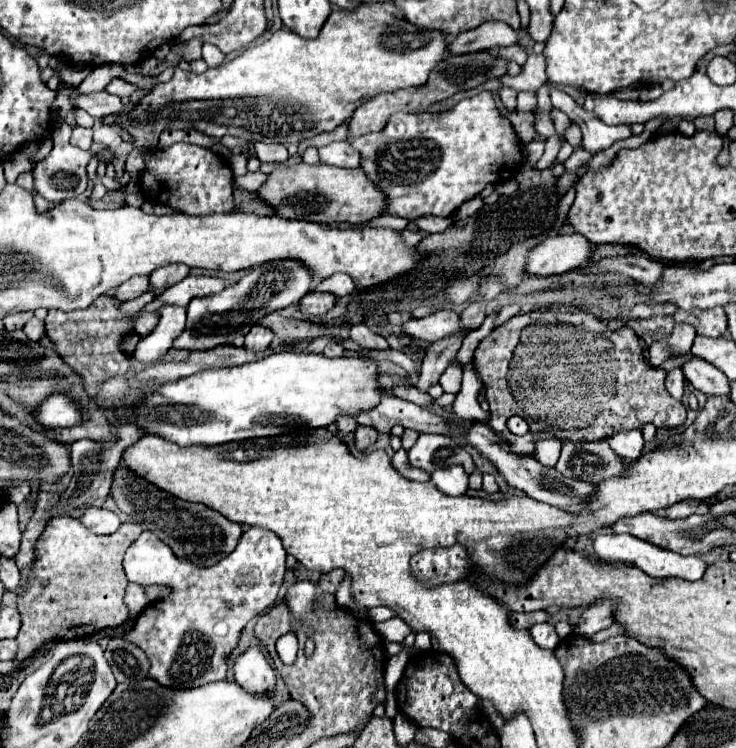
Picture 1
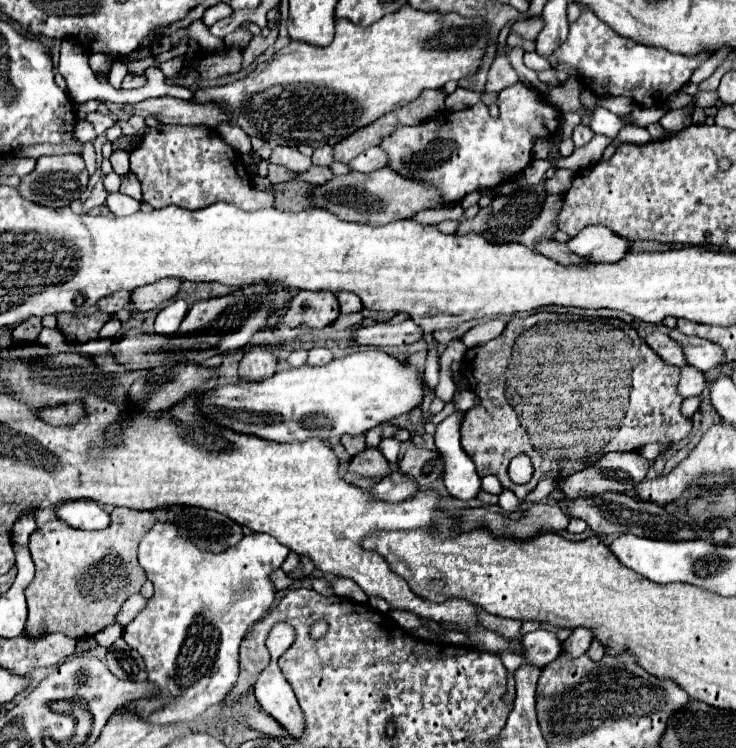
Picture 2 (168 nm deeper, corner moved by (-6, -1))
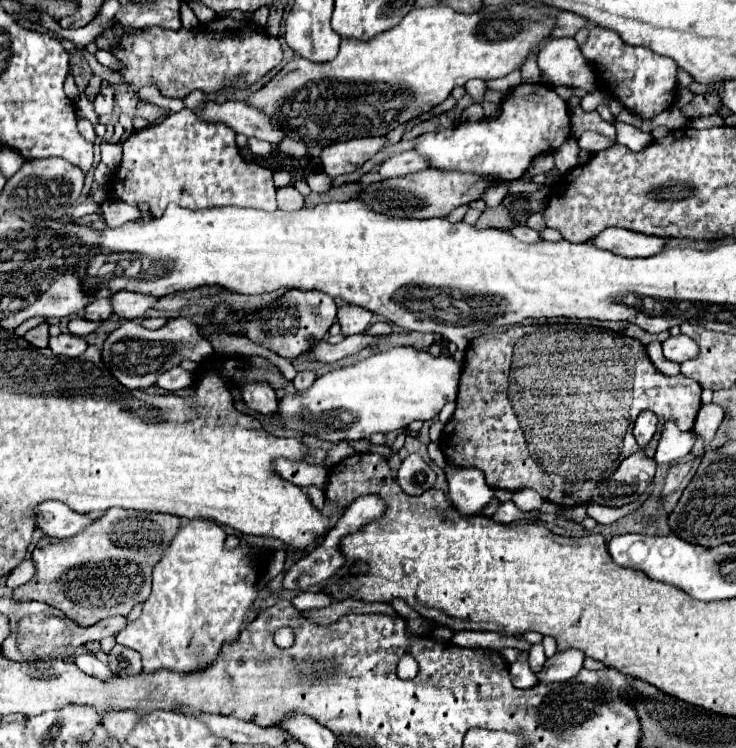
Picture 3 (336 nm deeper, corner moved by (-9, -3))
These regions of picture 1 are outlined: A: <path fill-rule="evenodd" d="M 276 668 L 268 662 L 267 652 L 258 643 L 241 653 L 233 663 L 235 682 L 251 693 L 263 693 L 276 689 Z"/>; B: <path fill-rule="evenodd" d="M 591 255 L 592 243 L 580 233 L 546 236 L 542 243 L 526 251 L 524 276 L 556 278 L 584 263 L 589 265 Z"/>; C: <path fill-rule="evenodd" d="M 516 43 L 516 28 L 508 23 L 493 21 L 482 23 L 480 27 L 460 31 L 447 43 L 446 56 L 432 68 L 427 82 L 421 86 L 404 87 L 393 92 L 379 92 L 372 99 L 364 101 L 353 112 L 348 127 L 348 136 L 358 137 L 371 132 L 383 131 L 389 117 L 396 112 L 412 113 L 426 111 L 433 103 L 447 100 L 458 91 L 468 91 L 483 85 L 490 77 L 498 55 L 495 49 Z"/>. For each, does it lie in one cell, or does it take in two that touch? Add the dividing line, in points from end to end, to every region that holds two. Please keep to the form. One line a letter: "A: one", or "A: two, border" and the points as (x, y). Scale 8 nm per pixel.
A: one
B: one
C: two, border (494, 50), (488, 48), (458, 54), (447, 53)

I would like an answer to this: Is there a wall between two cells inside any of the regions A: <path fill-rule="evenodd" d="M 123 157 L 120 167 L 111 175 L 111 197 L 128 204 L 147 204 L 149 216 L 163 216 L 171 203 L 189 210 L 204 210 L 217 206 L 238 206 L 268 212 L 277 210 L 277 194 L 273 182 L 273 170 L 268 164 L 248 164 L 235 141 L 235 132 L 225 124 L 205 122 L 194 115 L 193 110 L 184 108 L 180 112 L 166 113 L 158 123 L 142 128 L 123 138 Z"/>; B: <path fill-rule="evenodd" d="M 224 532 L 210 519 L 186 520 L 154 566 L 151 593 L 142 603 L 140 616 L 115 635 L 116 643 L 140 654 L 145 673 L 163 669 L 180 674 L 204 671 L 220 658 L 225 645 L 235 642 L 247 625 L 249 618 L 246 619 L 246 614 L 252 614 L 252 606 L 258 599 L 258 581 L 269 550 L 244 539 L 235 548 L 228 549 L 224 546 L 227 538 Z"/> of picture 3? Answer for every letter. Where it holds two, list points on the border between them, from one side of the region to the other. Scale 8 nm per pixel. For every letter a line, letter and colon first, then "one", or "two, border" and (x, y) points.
A: one
B: one

